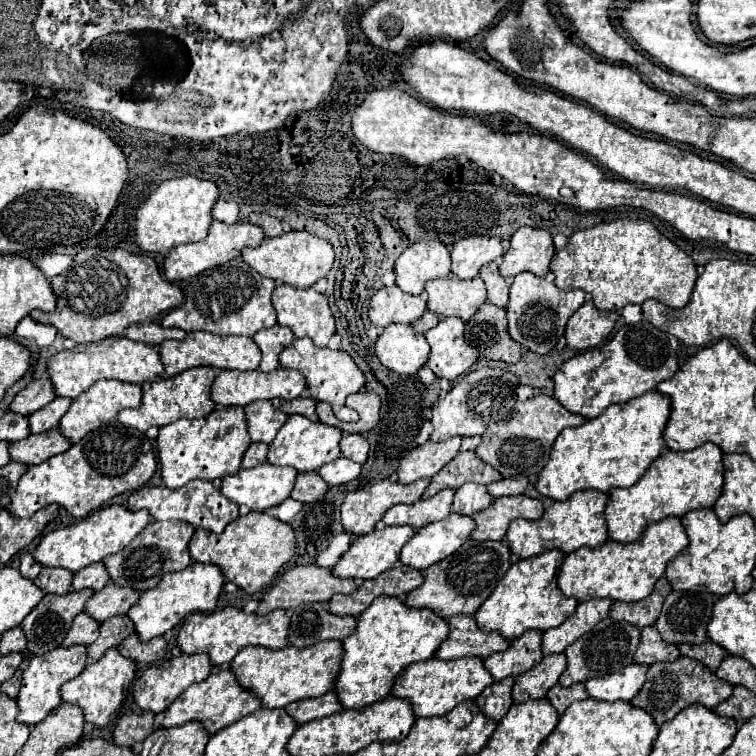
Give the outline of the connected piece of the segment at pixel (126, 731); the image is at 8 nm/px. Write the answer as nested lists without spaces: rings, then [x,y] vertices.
[[[133,710],[129,714],[123,714],[113,730],[113,742],[117,746],[135,746],[143,742],[153,732],[153,712],[145,710]]]

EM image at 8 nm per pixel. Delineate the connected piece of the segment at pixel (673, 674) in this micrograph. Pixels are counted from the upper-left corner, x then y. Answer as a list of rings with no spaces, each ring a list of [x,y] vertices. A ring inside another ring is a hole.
[[[679,658],[675,662],[655,662],[647,668],[647,680],[643,688],[639,690],[639,696],[631,700],[633,706],[643,708],[647,714],[653,716],[657,726],[663,726],[667,720],[675,718],[681,708],[687,708],[689,704],[703,704],[705,708],[715,708],[719,702],[727,700],[733,692],[733,686],[725,680],[719,680],[715,672],[711,672],[705,664],[691,660],[691,658]]]

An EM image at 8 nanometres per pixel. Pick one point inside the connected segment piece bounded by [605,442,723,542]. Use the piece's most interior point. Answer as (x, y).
(678, 482)

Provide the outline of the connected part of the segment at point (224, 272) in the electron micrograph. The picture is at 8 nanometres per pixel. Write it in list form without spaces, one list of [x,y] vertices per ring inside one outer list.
[[[241,258],[225,262],[217,268],[209,268],[187,282],[177,282],[177,286],[183,290],[185,300],[181,306],[165,314],[165,318],[161,320],[163,328],[181,328],[185,332],[203,330],[221,336],[253,336],[255,332],[277,324],[275,308],[271,304],[275,282],[251,270]]]

